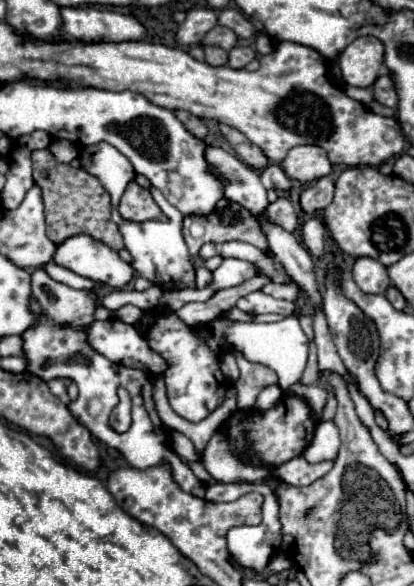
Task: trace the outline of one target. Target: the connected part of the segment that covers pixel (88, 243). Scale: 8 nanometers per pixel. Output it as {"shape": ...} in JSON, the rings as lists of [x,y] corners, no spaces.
{"shape":[[[74,235],[56,245],[56,255],[52,261],[78,275],[112,285],[116,289],[124,287],[134,277],[130,263],[122,261],[116,251],[92,239],[90,235]]]}

